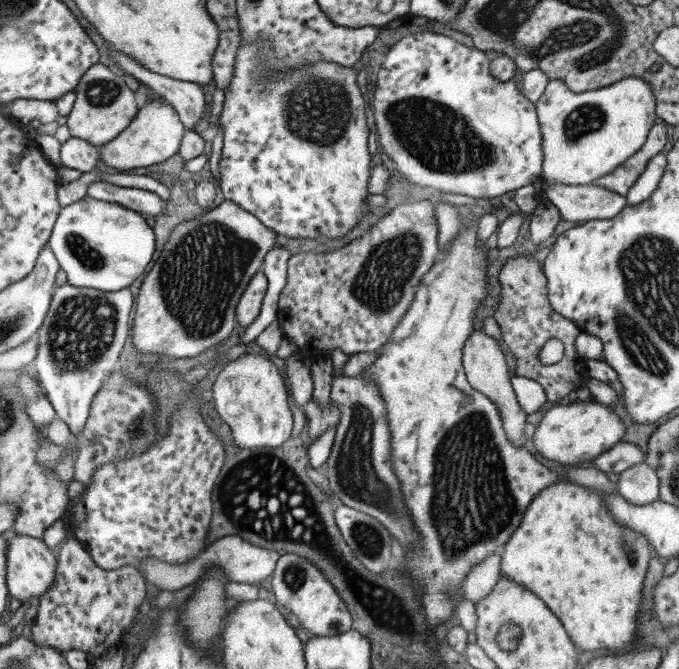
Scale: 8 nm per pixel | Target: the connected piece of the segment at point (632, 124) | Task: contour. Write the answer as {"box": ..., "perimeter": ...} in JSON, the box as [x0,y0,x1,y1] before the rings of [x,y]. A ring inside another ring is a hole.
{"box":[534,76,657,185],"perimeter":[[[635,76],[616,80],[603,88],[571,92],[563,80],[548,80],[541,96],[534,102],[534,109],[542,135],[543,161],[540,177],[547,185],[561,183],[584,185],[612,172],[633,155],[646,140],[649,129],[657,122],[653,93],[647,81]]]}

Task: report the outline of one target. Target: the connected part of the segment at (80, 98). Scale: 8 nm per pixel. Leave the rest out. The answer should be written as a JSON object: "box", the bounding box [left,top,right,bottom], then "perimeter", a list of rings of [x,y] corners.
{"box":[66,64,137,147],"perimeter":[[[101,64],[90,66],[81,75],[74,88],[75,100],[66,116],[66,126],[71,137],[85,140],[92,146],[99,147],[118,136],[133,120],[137,112],[135,94],[123,82],[122,77],[111,73]]]}

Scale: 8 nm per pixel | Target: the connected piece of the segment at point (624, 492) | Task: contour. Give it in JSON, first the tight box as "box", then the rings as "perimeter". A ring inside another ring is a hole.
{"box":[616,462,658,506],"perimeter":[[[645,462],[619,472],[616,486],[621,497],[637,506],[645,506],[658,499],[657,475]]]}

